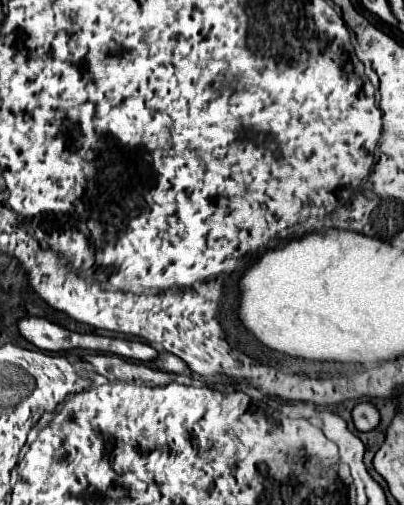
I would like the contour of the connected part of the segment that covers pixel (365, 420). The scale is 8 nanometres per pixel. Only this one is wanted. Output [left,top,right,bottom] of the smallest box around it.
[352,401,380,431]

